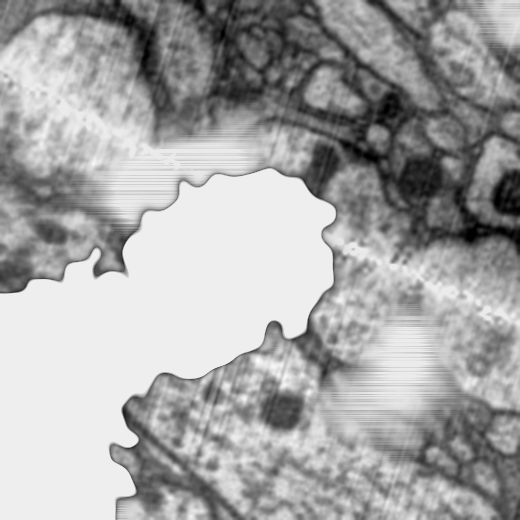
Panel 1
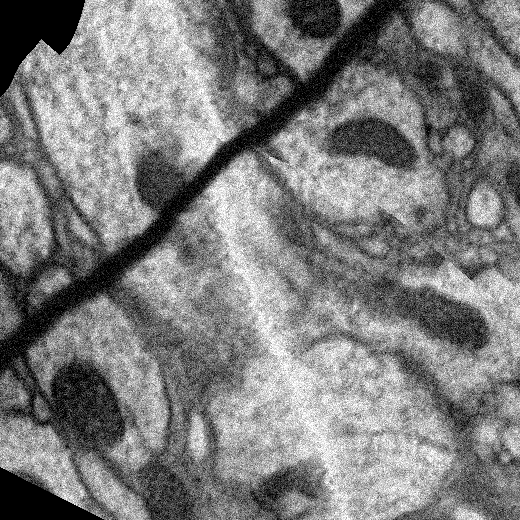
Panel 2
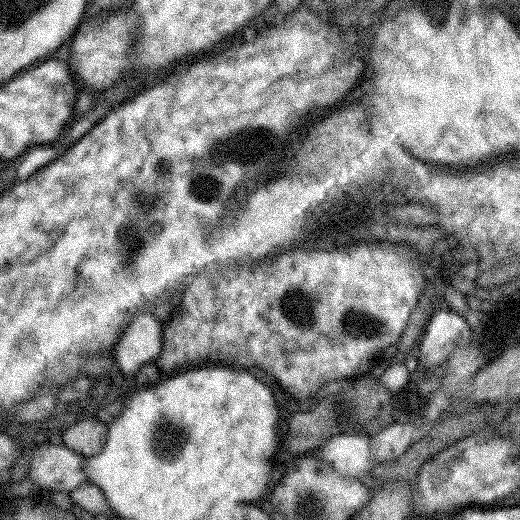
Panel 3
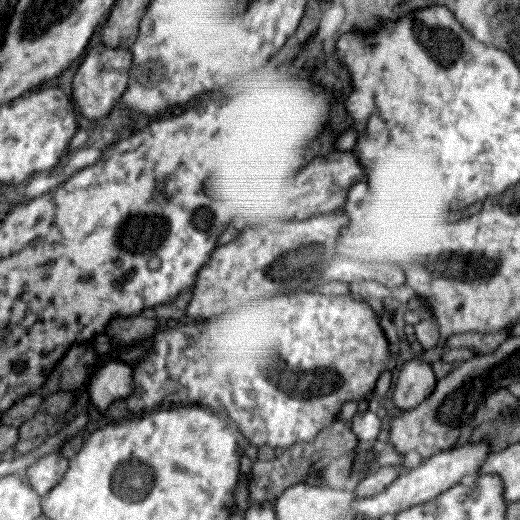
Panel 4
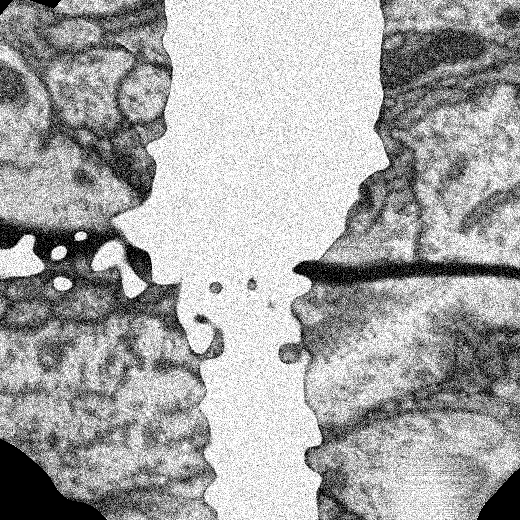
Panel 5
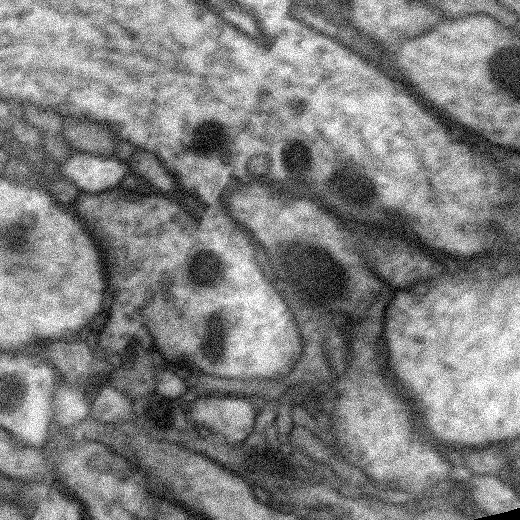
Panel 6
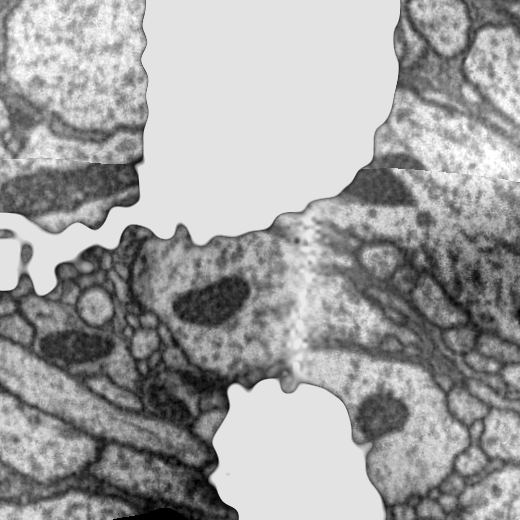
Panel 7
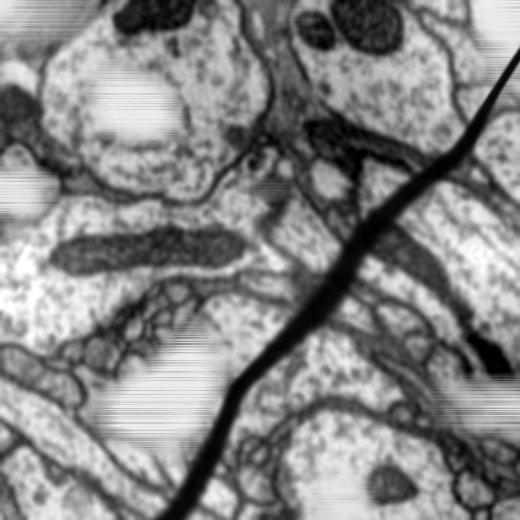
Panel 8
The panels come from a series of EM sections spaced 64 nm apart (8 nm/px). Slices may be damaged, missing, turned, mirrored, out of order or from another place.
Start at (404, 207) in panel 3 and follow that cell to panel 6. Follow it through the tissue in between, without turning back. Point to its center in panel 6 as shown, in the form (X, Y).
(337, 346)

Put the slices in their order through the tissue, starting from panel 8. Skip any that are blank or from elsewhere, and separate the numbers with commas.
8, 7, 2, 4, 5, 3, 6, 1

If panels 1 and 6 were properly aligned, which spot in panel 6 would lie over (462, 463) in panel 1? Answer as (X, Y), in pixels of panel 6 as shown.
(23, 123)

